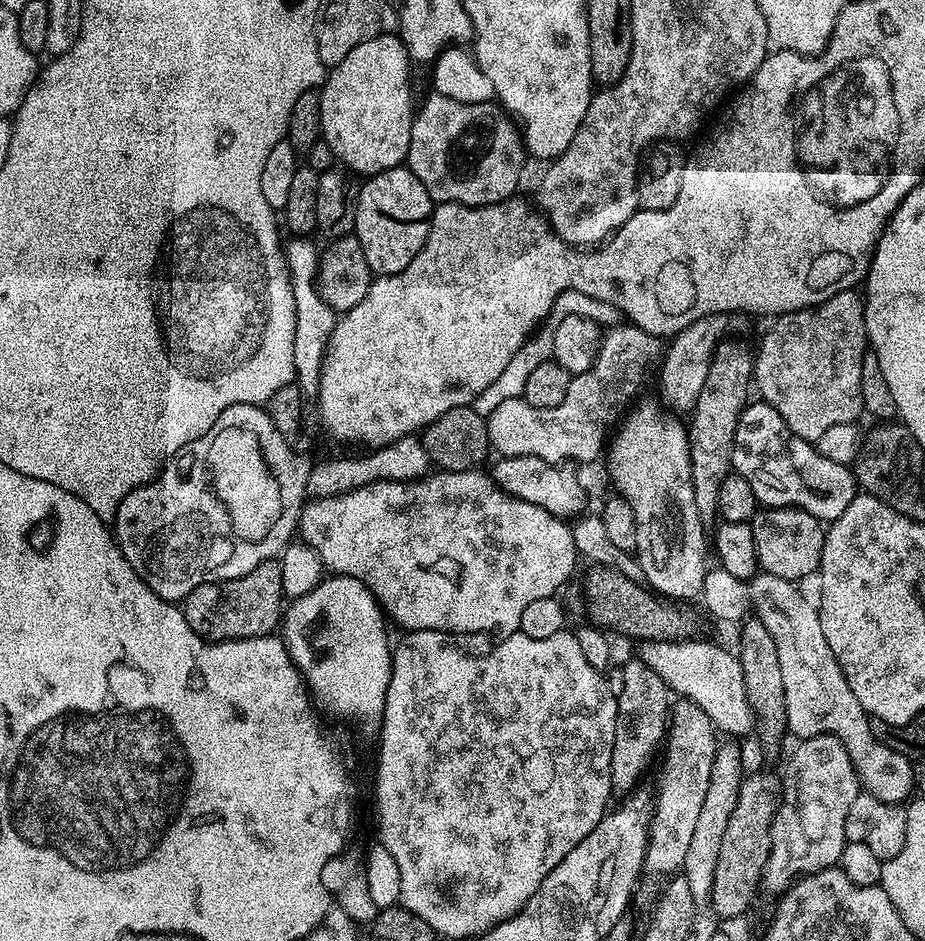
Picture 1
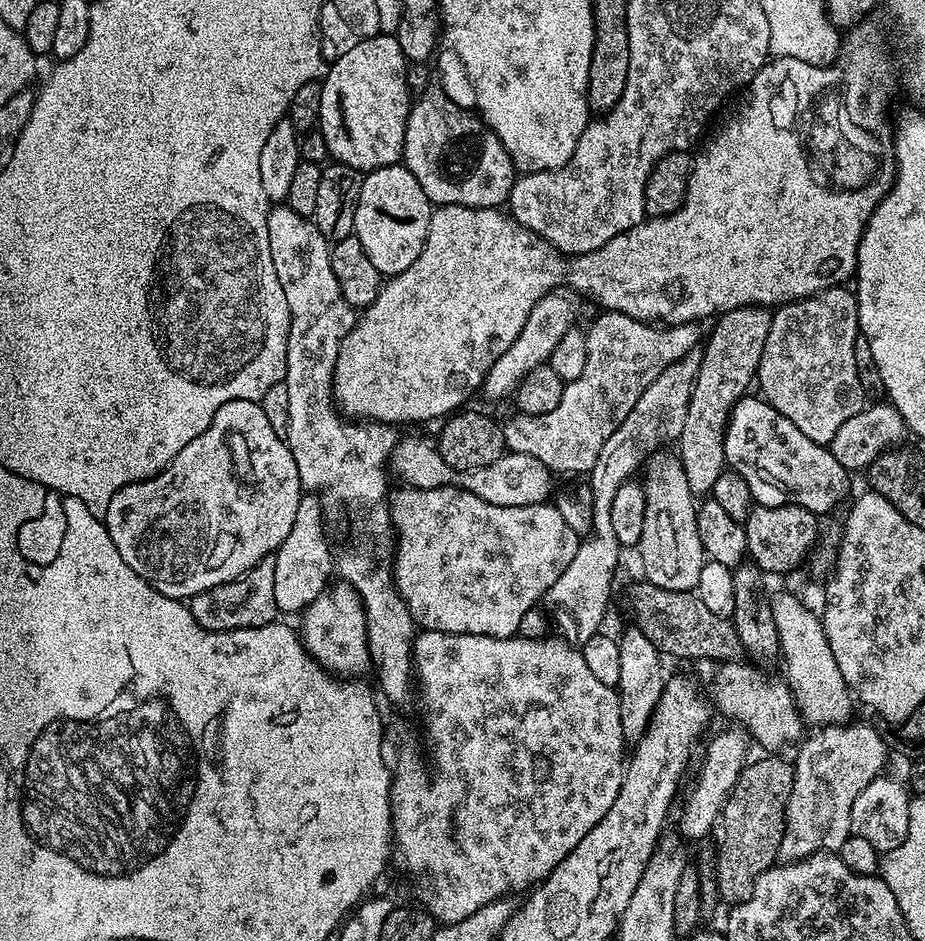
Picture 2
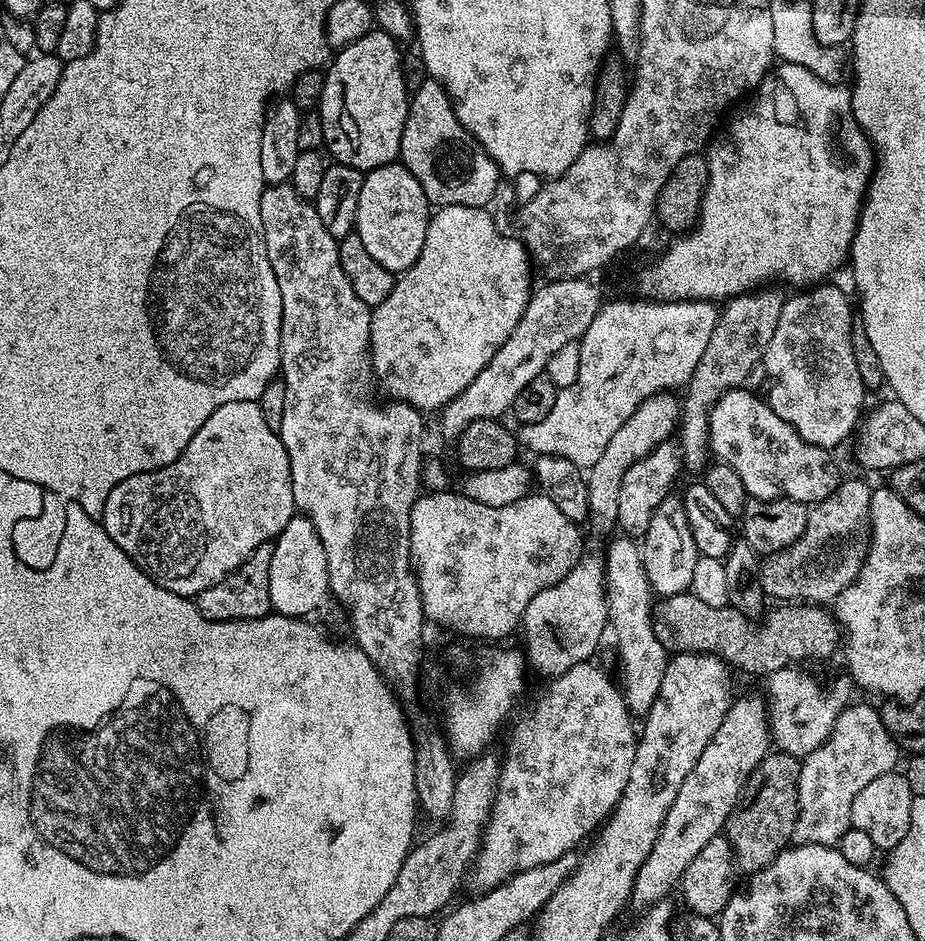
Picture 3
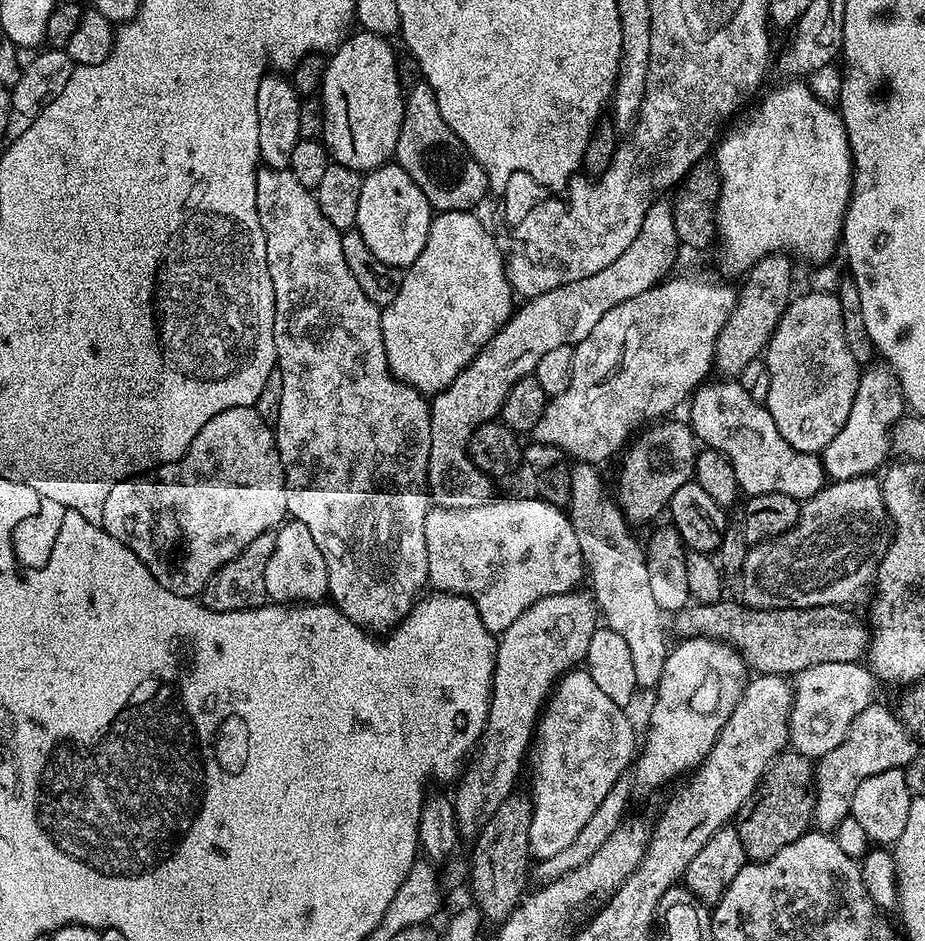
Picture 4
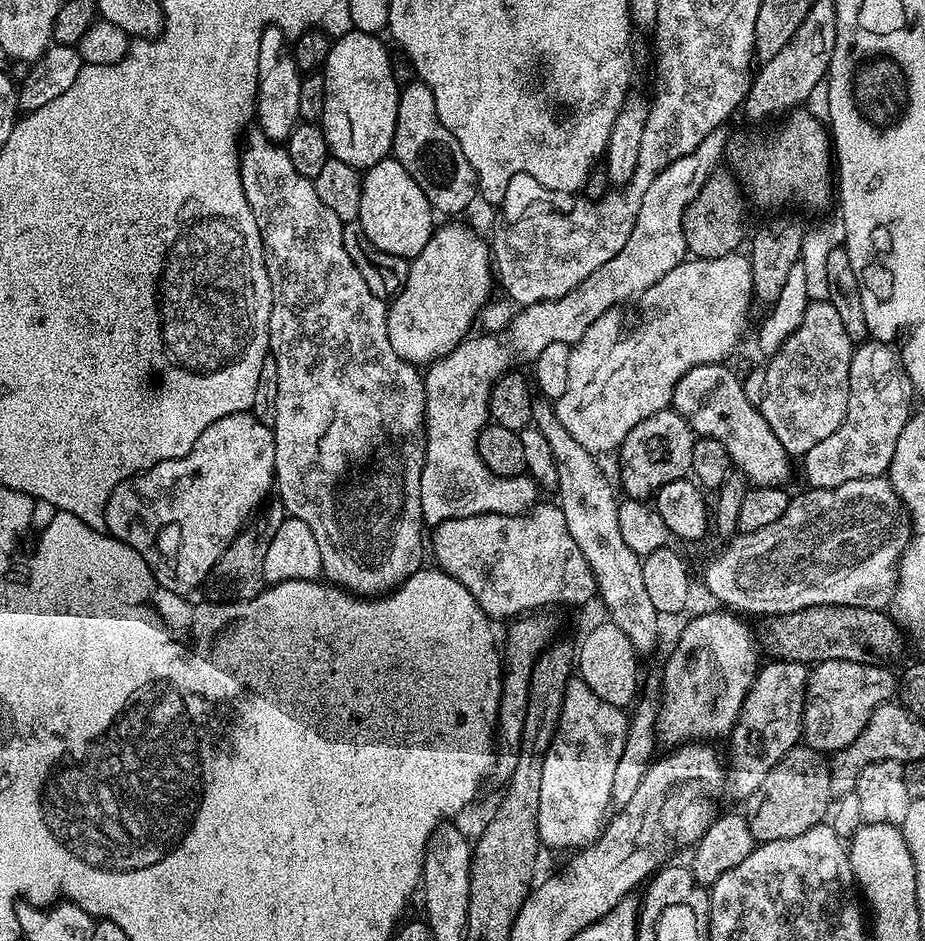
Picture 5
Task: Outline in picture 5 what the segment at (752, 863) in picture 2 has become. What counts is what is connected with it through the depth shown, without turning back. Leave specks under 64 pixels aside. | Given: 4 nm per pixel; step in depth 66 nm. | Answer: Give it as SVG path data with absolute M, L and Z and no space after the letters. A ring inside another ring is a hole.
M801 742L795 748L790 749L768 771L766 778L762 778L762 786L758 786L758 790L754 790L754 794L750 794L746 798L746 804L748 804L748 812L746 811L748 829L752 837L761 844L778 842L782 838L798 838L798 834L806 834L806 830L825 823L833 800L832 769L825 753L816 752L814 749L809 748L807 744Z

